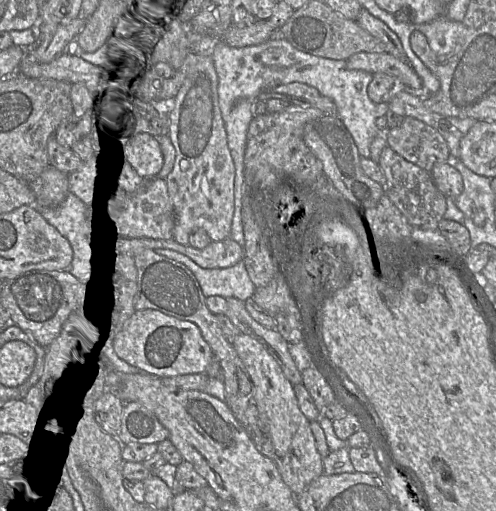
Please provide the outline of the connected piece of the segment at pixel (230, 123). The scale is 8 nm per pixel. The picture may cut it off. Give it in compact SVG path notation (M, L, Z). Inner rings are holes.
M279 35L264 43L245 47L232 47L220 41L212 50L212 58L218 76L219 107L235 165L236 188L244 189L244 155L248 128L254 118L254 103L262 91L278 85L305 83L331 98L337 107L337 116L351 133L360 156L371 158L370 145L381 133L376 120L389 111L387 104L376 104L368 95L373 74L348 69L346 60L333 60L300 51Z

